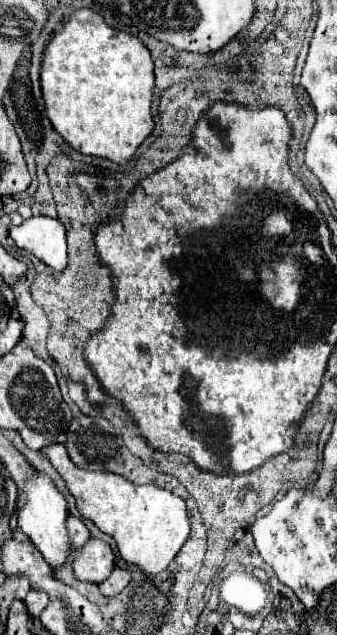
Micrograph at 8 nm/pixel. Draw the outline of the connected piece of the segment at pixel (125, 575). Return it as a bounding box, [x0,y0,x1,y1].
[99,569,131,597]

